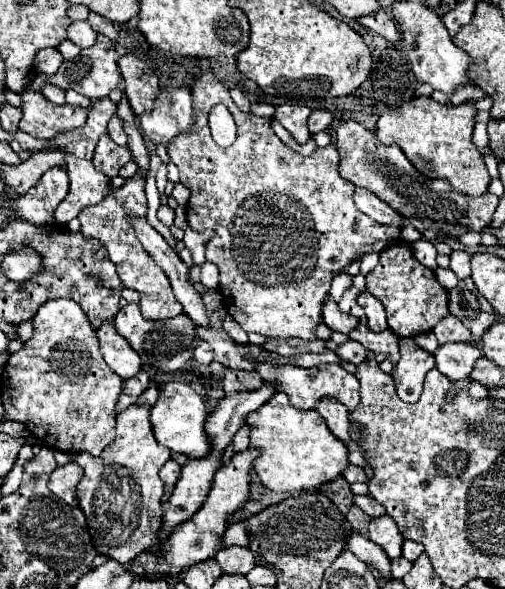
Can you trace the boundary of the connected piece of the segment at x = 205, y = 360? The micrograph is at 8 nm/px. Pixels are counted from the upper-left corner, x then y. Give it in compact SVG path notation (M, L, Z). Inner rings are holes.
M200 340L198 348L196 348L196 352L194 352L194 360L200 362L200 364L210 364L210 362L214 360L214 352L212 352L212 348L210 348L206 342Z

